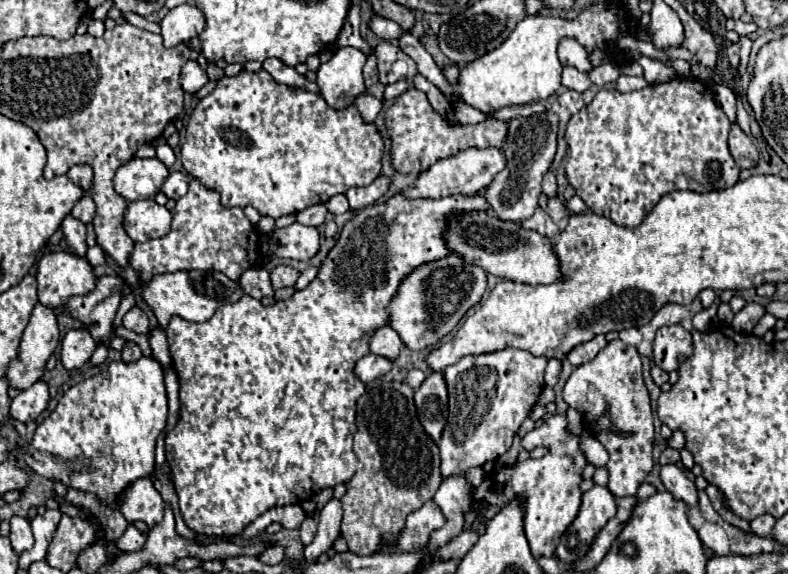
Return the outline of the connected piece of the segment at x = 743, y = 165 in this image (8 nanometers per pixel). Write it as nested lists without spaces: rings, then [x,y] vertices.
[[[732,125],[730,129],[730,153],[740,169],[750,169],[758,163],[758,149],[738,125]]]

